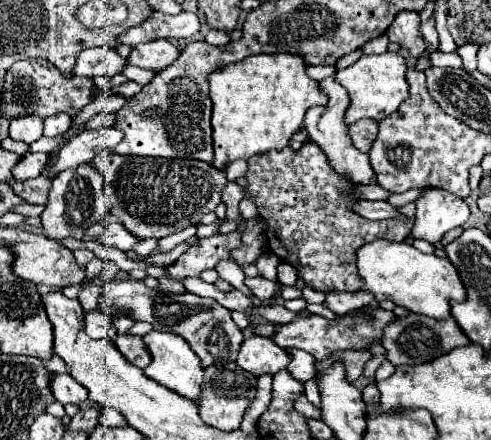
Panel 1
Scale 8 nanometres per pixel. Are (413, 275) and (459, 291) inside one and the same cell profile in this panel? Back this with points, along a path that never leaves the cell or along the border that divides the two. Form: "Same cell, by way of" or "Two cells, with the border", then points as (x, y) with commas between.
Same cell, by way of (413, 269)

